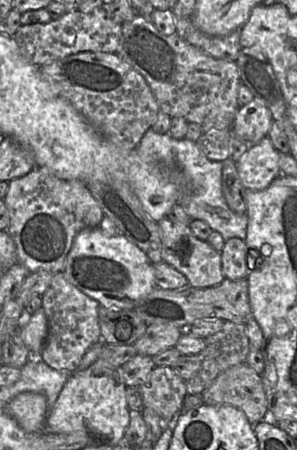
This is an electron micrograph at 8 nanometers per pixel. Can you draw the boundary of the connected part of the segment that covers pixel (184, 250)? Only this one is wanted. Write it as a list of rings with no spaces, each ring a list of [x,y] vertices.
[[[168,218],[158,222],[162,239],[162,262],[174,267],[188,280],[189,286],[207,288],[219,285],[224,280],[221,268],[221,254],[208,241],[198,239],[189,225],[173,223]]]

